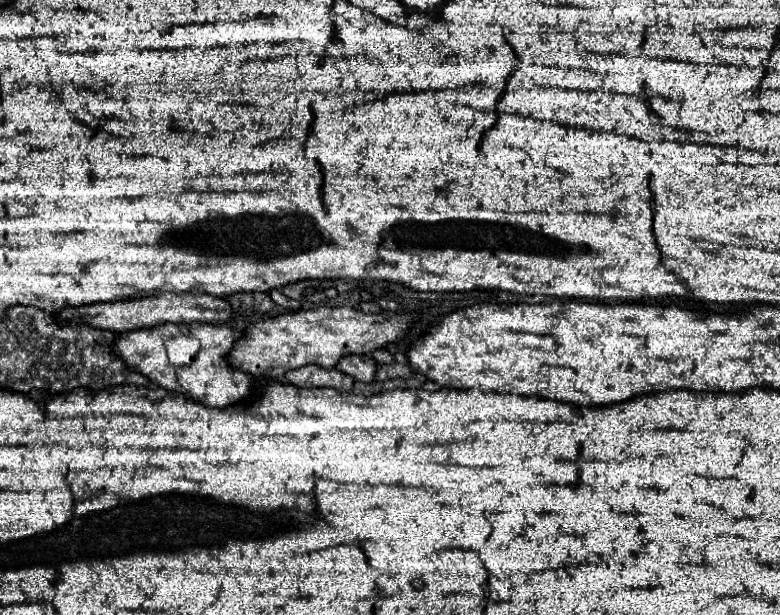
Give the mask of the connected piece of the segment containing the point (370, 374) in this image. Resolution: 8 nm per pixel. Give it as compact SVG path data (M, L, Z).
M350 354L344 356L338 364L336 370L360 380L360 382L372 382L374 380L374 372L376 372L376 364L370 356L360 356L360 354Z

